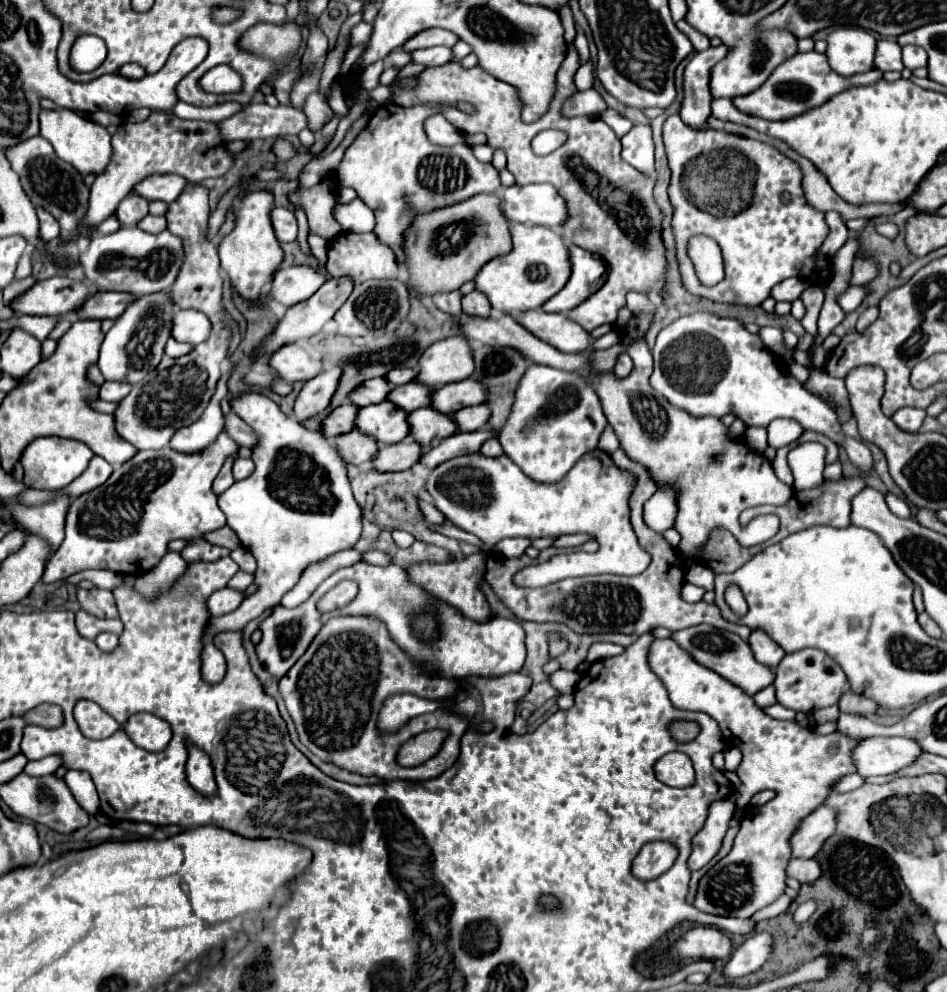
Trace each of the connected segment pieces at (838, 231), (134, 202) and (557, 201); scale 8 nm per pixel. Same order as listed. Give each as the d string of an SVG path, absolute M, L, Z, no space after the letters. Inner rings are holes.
M829 211L825 215L825 221L829 225L829 235L827 235L825 243L823 243L821 253L823 255L833 255L849 239L849 229L847 229L843 217L837 211Z
M129 195L119 203L115 217L121 221L123 227L135 227L147 215L147 205L149 205L147 199L139 195Z
M549 183L507 187L503 193L503 213L511 223L561 227L567 221L565 199Z

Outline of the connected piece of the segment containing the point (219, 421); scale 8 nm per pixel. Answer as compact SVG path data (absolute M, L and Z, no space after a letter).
M225 383L217 387L217 393L213 395L209 407L205 409L205 413L197 419L197 423L193 423L191 427L183 427L183 431L177 431L171 437L169 447L175 451L183 451L183 453L195 453L195 451L203 451L207 445L211 445L215 441L215 437L221 433L223 429L223 413L219 407L219 401L225 397Z

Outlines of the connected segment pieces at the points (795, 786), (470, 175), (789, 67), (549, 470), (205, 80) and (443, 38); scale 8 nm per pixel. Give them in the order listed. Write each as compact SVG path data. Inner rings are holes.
M673 639L653 641L653 645L649 649L649 665L659 675L659 679L665 683L669 697L671 697L671 703L677 709L707 713L709 717L713 717L719 723L727 743L731 737L731 741L737 743L743 751L743 761L737 769L741 785L736 788L738 798L735 801L737 808L747 808L745 815L743 815L743 821L741 821L741 829L739 829L739 835L735 839L731 853L725 859L721 859L713 869L709 869L709 873L703 877L703 883L701 883L697 899L695 899L695 907L699 911L711 913L711 915L749 919L755 911L767 907L779 895L785 893L785 889L787 889L787 865L791 859L789 839L799 829L801 819L807 817L809 811L815 811L819 805L823 805L827 801L827 795L831 795L833 785L841 777L857 773L857 767L853 761L853 749L857 747L857 743L861 743L861 739L859 737L857 739L847 737L845 733L839 733L839 731L829 733L829 735L819 735L819 733L815 733L815 729L801 727L795 721L777 721L777 719L765 715L755 705L753 697L749 697L743 689L729 683L727 679L723 679L715 671L699 665ZM763 789L777 791L777 797L773 801L765 803L763 807L748 807L751 798Z
M381 105L367 127L347 147L337 167L339 185L355 189L357 197L375 213L373 233L379 243L393 249L399 265L403 265L403 233L415 215L461 203L479 193L495 193L501 187L495 167L477 161L469 147L439 147L427 139L423 123L431 115L433 111L419 115L417 105Z
M815 51L797 53L797 55L789 57L787 61L783 61L757 91L743 95L743 97L735 97L733 103L739 111L757 115L763 119L789 119L789 117L797 117L809 109L823 105L833 95L837 95L849 87L874 84L882 78L883 73L876 68L848 78L841 77L835 71L831 71L825 55L815 53Z
M533 365L519 383L511 417L499 431L499 443L529 479L535 483L557 483L583 453L597 449L605 425L607 417L593 383L587 383L579 373Z
M227 65L213 67L201 77L199 83L211 93L239 93L243 89L243 77Z
M427 29L427 31L421 31L417 33L415 37L411 37L403 49L405 51L415 51L415 49L421 49L421 47L433 47L433 45L447 45L447 47L453 47L455 43L459 41L459 37L447 29Z

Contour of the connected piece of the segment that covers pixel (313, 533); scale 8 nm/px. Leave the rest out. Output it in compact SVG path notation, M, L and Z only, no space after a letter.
M245 391L239 397L231 399L233 411L259 433L259 445L253 449L253 463L255 471L243 481L235 481L225 493L219 495L219 507L227 515L227 525L235 531L239 537L241 545L251 551L251 555L257 561L257 571L255 571L255 583L259 589L247 597L239 609L233 613L215 617L211 625L207 627L207 635L203 641L207 643L203 649L203 679L209 683L219 683L225 677L225 659L217 648L213 648L213 637L217 631L237 631L243 629L249 621L257 619L265 609L271 609L279 605L281 597L295 587L295 583L301 579L301 573L311 565L325 561L337 551L351 549L359 537L361 537L361 521L363 521L363 511L359 503L355 503L355 497L351 495L349 479L347 479L347 469L345 461L337 453L337 449L323 437L321 433L309 431L297 421L289 419L281 409L265 395L257 391Z

